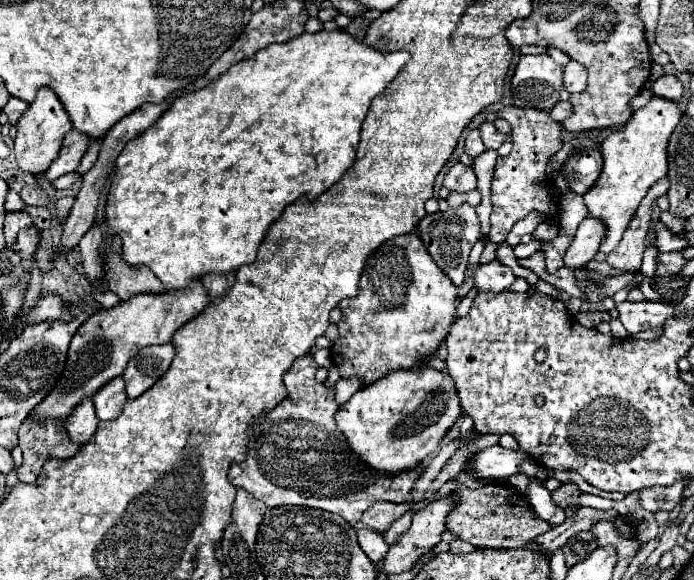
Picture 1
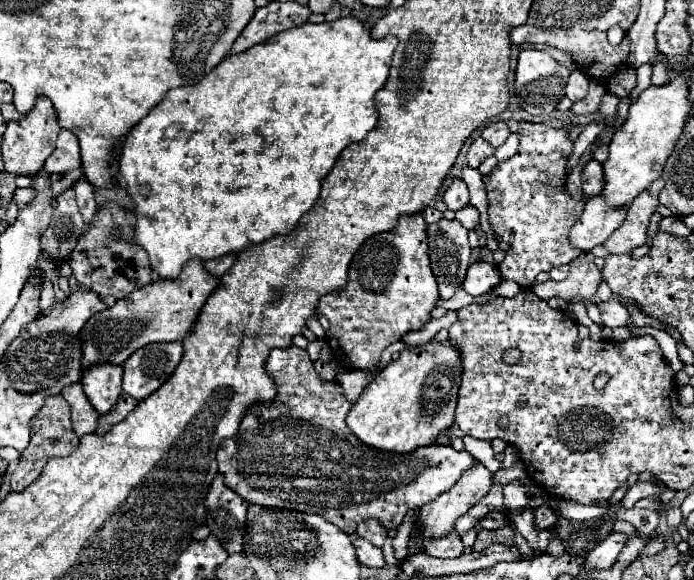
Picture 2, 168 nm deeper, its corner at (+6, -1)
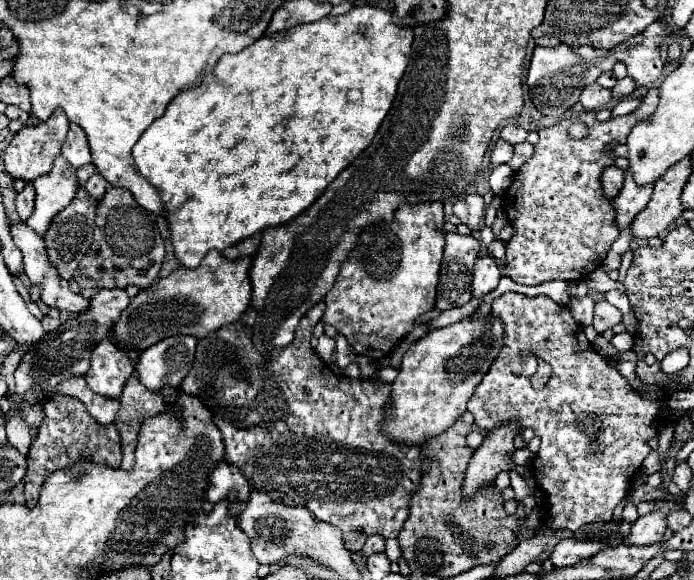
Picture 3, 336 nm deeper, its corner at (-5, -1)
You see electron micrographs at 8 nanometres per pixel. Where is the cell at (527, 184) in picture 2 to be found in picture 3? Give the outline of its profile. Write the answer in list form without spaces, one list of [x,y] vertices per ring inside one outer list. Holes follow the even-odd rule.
[[[652,88],[642,98],[642,106],[634,110],[632,114],[610,118],[606,122],[598,122],[594,112],[582,112],[582,122],[590,128],[590,134],[584,140],[570,140],[568,138],[568,126],[572,122],[578,122],[580,116],[564,118],[558,124],[540,130],[540,140],[536,144],[534,156],[514,174],[514,182],[508,188],[508,194],[504,194],[504,210],[510,220],[510,226],[514,228],[514,236],[506,242],[506,268],[504,274],[520,284],[542,284],[548,280],[564,280],[564,282],[580,282],[590,272],[602,266],[612,242],[618,238],[620,230],[616,226],[616,214],[612,200],[606,198],[600,174],[606,166],[614,164],[616,154],[608,152],[606,146],[610,144],[624,144],[630,130],[642,122],[644,118],[650,118],[658,106],[658,90]]]

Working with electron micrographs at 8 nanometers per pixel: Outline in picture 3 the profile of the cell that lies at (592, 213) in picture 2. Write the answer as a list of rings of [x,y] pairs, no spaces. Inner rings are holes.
[[[626,170],[624,188],[612,200],[612,204],[616,208],[616,224],[618,224],[618,228],[628,226],[634,220],[634,216],[648,204],[650,196],[652,196],[652,186],[636,186],[636,182],[632,178],[632,172]]]

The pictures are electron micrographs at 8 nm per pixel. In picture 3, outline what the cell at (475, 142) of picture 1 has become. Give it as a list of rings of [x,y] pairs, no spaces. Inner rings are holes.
[[[502,138],[494,144],[492,148],[492,164],[498,166],[498,164],[506,164],[514,154],[514,146],[510,142],[504,142]]]

